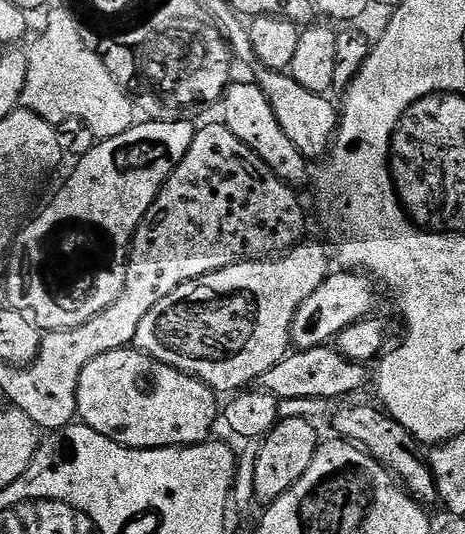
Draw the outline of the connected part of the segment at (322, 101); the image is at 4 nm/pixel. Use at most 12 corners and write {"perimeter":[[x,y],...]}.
{"perimeter":[[257,68],[282,131],[309,159],[327,154],[338,109],[291,72]]}

